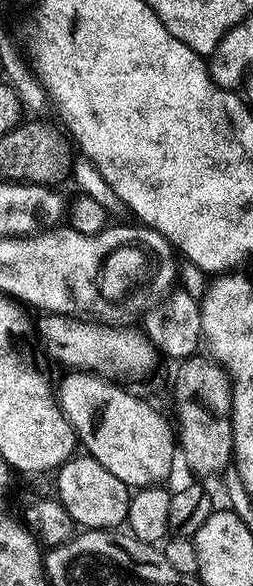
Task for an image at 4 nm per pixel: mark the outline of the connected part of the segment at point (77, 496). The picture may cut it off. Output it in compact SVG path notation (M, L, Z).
M71 455L59 466L54 474L55 485L59 488L57 500L63 504L65 511L75 520L76 526L84 530L98 529L112 531L118 525L122 526L127 519L132 490L117 475L105 471L97 459L90 455Z

